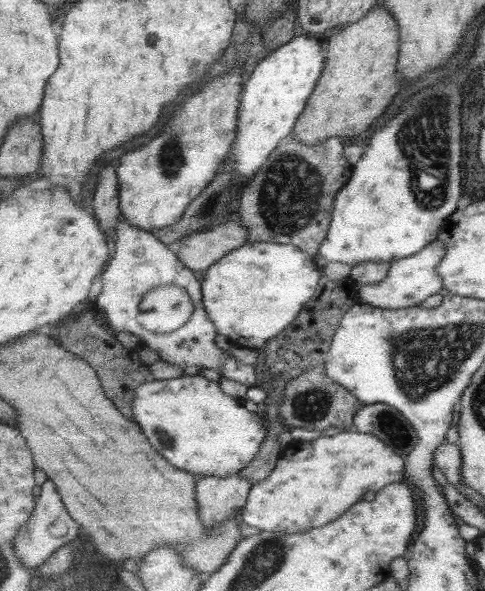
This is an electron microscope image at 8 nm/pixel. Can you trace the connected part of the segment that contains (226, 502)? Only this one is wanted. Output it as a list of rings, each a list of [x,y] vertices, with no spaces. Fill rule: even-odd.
[[[241,474],[229,477],[200,477],[196,487],[196,500],[201,521],[206,527],[224,523],[226,519],[239,519],[239,513],[248,504],[254,486]]]

